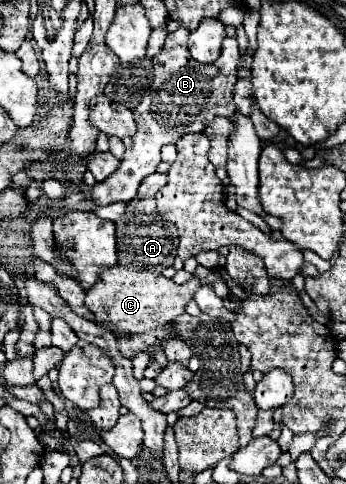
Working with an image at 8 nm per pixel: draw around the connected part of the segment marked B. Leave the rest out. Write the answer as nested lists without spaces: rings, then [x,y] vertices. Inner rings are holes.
[[[176,29],[174,33],[168,33],[166,45],[152,59],[154,81],[150,93],[142,97],[140,105],[134,109],[134,119],[138,125],[138,131],[132,137],[134,145],[124,153],[118,171],[114,171],[106,181],[100,181],[92,187],[90,197],[92,201],[96,201],[96,205],[132,201],[142,179],[156,171],[156,165],[160,163],[158,155],[162,145],[176,143],[186,133],[202,133],[206,125],[214,121],[214,117],[226,117],[228,121],[234,121],[236,105],[232,101],[232,95],[238,79],[238,41],[226,37],[222,45],[222,55],[218,57],[218,61],[214,61],[214,65],[202,65],[194,61],[186,43],[188,31]]]

